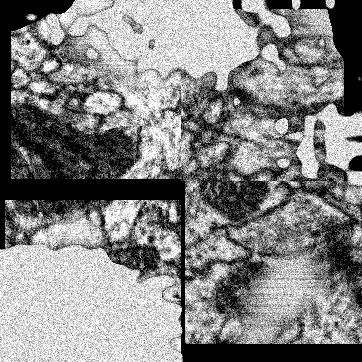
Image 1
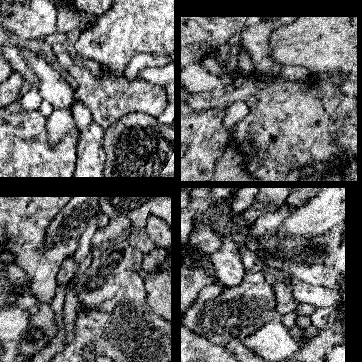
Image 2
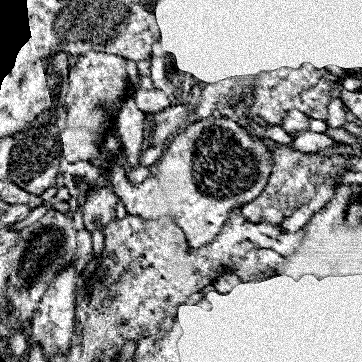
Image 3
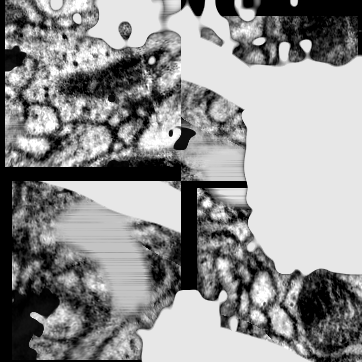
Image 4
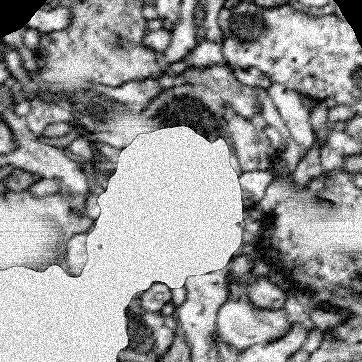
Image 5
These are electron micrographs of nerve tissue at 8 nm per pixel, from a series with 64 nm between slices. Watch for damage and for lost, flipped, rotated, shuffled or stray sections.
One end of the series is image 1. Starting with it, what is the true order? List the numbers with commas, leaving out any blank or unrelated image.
1, 4, 3, 2, 5

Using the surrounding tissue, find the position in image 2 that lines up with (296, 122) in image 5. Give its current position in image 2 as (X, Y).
(207, 82)

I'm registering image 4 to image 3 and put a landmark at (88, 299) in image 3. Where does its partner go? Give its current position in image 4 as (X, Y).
(143, 89)

